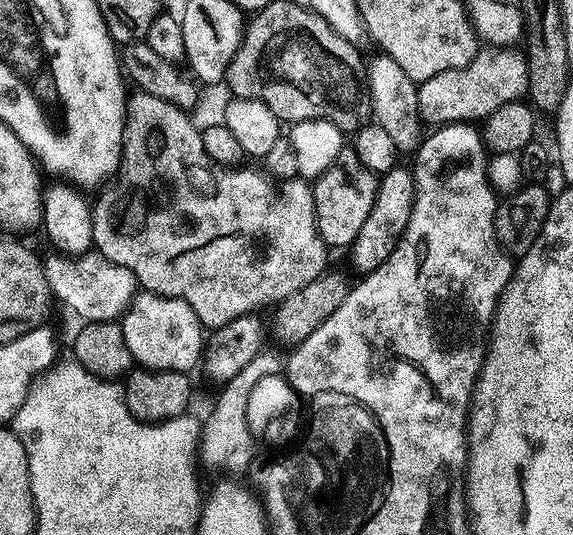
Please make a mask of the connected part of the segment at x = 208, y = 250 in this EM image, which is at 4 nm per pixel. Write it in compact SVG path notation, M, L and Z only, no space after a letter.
M140 90L133 92L126 97L126 115L123 121L123 155L119 157L119 169L114 173L110 183L102 189L104 192L100 194L99 201L94 201L93 204L91 213L93 238L91 242L94 251L101 253L106 260L117 266L125 266L125 270L129 270L135 275L135 283L142 291L155 292L158 296L172 296L178 300L189 302L189 306L193 306L197 318L207 330L225 326L229 322L233 322L233 318L258 313L258 308L267 308L270 304L278 305L280 301L289 298L289 294L297 294L297 290L309 286L309 282L313 282L313 278L323 275L328 267L329 249L319 237L315 221L315 199L311 193L312 185L306 179L283 178L278 181L279 185L275 185L276 181L266 171L258 172L255 168L214 164L209 158L209 154L205 154L200 125L195 125L187 117L190 115L184 109L173 106L161 98L153 98L153 94L147 94Z

